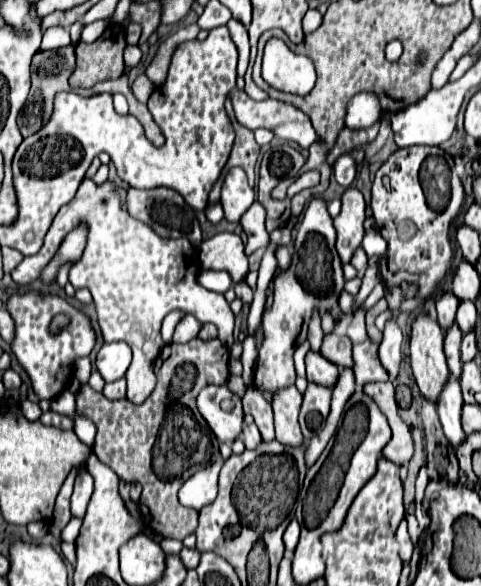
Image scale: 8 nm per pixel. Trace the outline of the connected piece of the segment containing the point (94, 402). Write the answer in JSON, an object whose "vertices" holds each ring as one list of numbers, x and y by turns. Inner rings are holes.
{"vertices":[[196,338,188,344,170,344,170,356,162,362,156,374,156,388,144,404,136,406,128,402,128,398,108,400,88,384,82,384,76,390,76,412,90,418,98,430,94,444,96,456,108,464,120,480,142,484,142,520,164,538,186,538,198,526,198,512,178,502,178,488,200,466,206,466,210,456,217,458,220,452,218,439,200,420,196,394,208,384,226,384,228,376,228,348,220,340,204,342],[172,456,184,456,184,468,188,468,190,458,202,458,202,462,190,462,190,470,172,470],[166,468,170,470,164,480]]}

